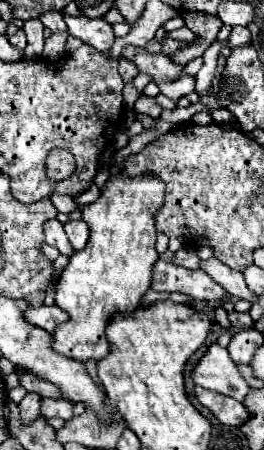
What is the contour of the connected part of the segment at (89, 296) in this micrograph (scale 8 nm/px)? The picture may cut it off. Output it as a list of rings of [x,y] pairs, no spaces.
[[[111,173],[107,183],[101,187],[99,197],[81,209],[83,221],[89,225],[89,241],[83,251],[71,255],[69,265],[63,269],[55,289],[55,305],[69,313],[69,321],[57,327],[53,333],[53,349],[61,355],[67,355],[77,361],[87,359],[103,359],[111,345],[105,339],[105,327],[113,313],[117,311],[133,311],[141,297],[147,293],[151,285],[151,269],[153,263],[159,259],[155,251],[155,215],[165,199],[165,183],[157,175],[141,175],[141,177],[127,177],[123,173]]]

